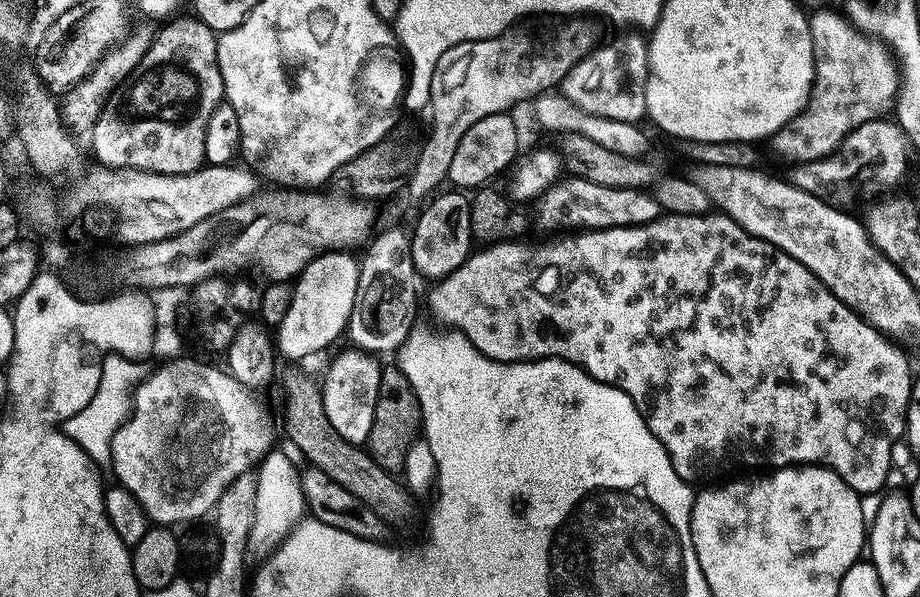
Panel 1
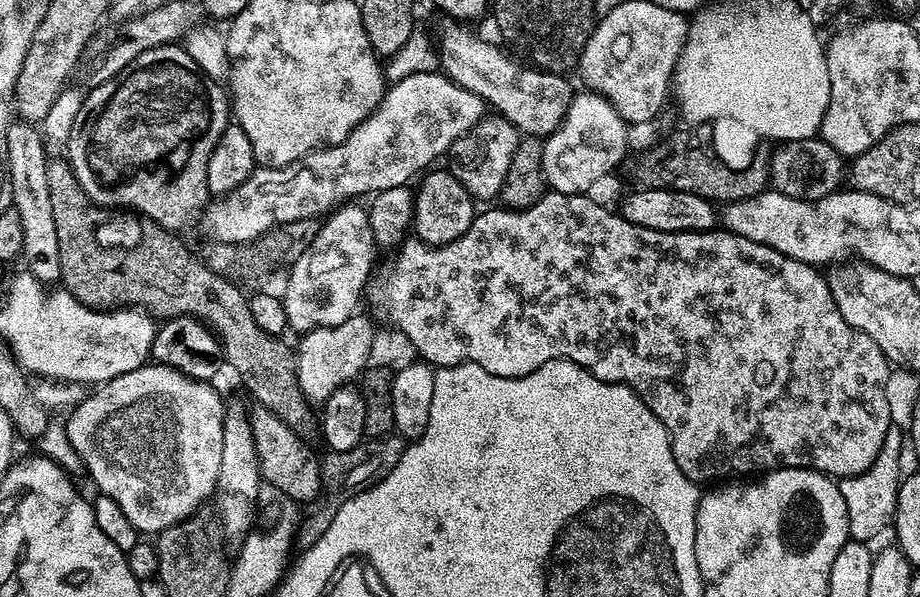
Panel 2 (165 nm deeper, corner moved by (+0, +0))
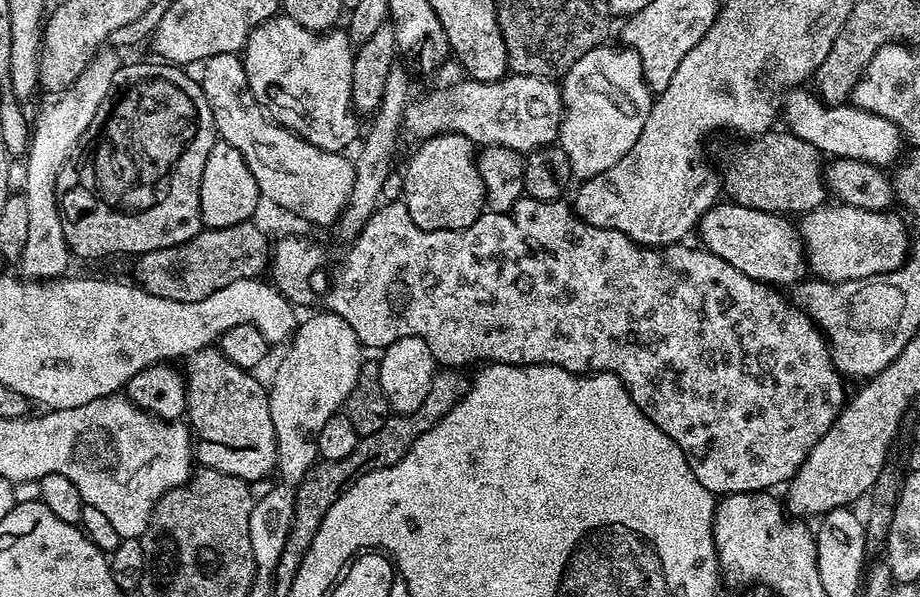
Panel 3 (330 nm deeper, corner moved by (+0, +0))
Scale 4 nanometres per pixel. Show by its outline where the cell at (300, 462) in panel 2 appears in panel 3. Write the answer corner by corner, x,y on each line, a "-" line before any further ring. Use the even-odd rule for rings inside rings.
219,347
198,350
187,357
186,387
188,390
187,423
194,433
194,456
205,468
213,468
222,474
246,481
262,480
276,472
276,439
274,422
270,422
268,388
255,380
253,373
238,367
226,358

